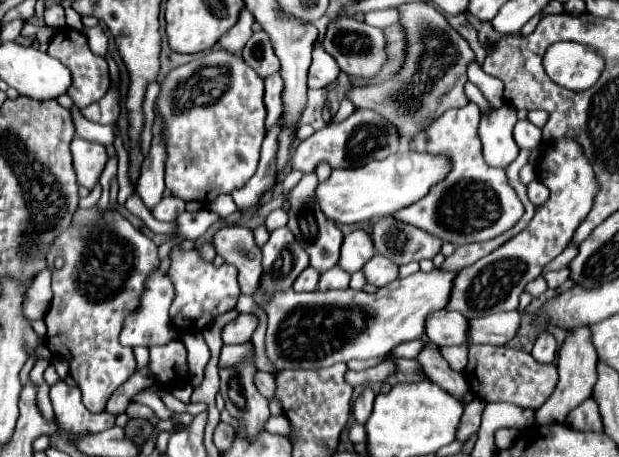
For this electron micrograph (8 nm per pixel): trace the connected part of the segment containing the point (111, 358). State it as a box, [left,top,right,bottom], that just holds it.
[46,208,158,412]

